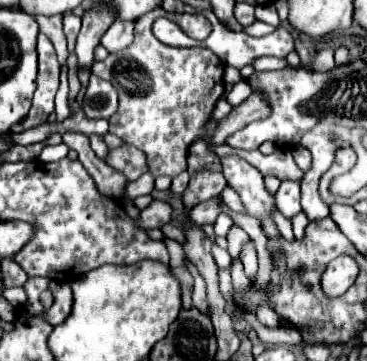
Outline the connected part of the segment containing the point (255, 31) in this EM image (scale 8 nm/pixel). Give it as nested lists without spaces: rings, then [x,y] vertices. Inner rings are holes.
[[[254,21],[254,23],[252,23],[252,27],[246,27],[244,31],[246,31],[248,35],[260,37],[260,35],[268,35],[268,33],[272,33],[272,31],[274,31],[274,27],[272,27],[272,25],[268,25],[268,23],[262,23],[262,21]]]

